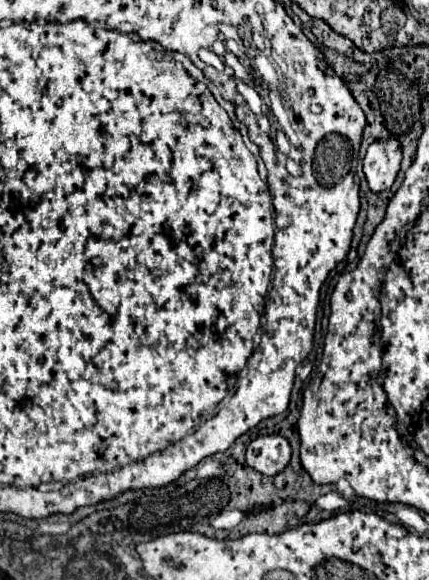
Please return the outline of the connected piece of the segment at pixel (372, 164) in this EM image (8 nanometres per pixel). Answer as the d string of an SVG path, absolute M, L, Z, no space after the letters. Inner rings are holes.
M376 140L364 156L364 174L372 192L388 190L400 170L400 144L398 140Z

